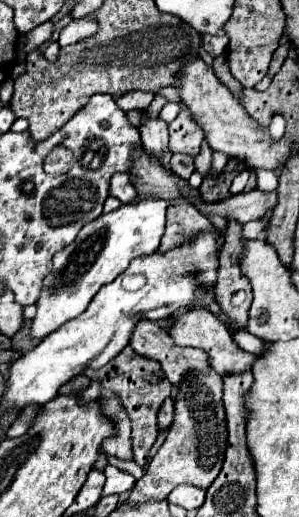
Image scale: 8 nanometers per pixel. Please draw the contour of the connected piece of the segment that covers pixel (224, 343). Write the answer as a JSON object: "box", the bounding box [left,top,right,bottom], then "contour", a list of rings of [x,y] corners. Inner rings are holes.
{"box":[169,307,255,375],"contour":[[[195,307],[195,309],[189,309],[183,315],[175,317],[171,327],[169,327],[169,335],[173,337],[175,345],[187,345],[187,347],[203,349],[211,359],[211,367],[219,375],[227,375],[227,373],[235,373],[235,371],[241,373],[243,369],[249,369],[255,361],[255,355],[241,351],[237,345],[233,345],[233,341],[229,341],[229,331],[225,329],[223,321],[205,307]]]}

